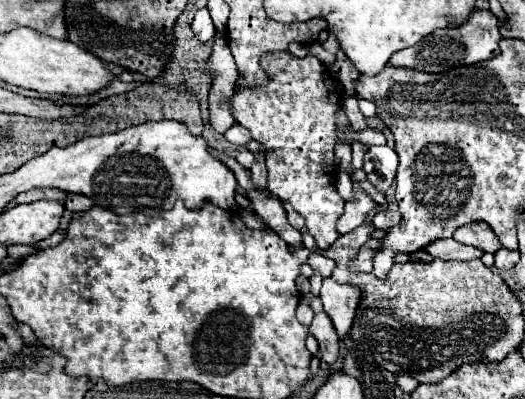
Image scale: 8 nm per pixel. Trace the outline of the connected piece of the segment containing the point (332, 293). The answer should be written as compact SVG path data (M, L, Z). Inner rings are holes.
M324 278L320 298L324 302L324 312L330 316L338 336L342 338L342 334L346 334L352 326L354 312L358 308L358 300L362 298L362 290L350 284L340 286L336 280Z

